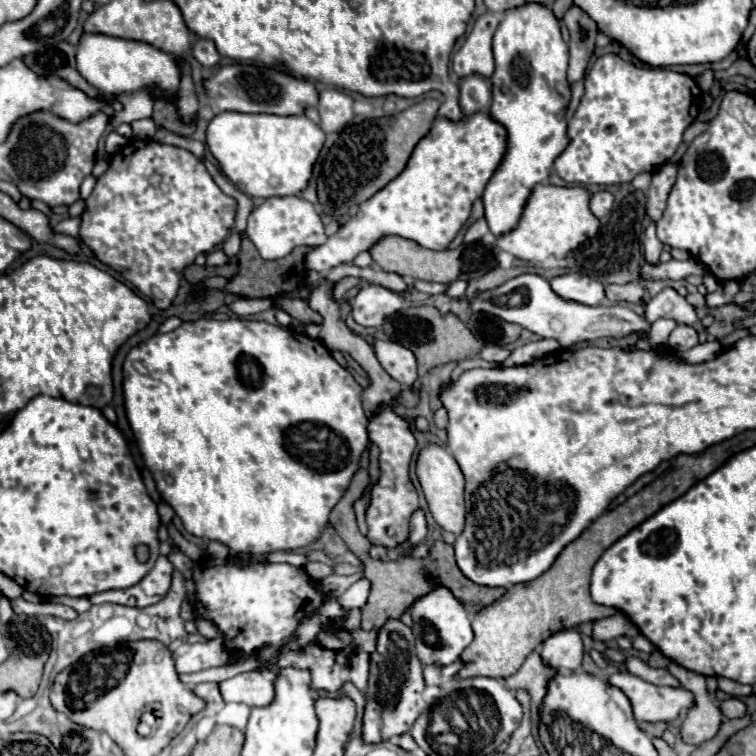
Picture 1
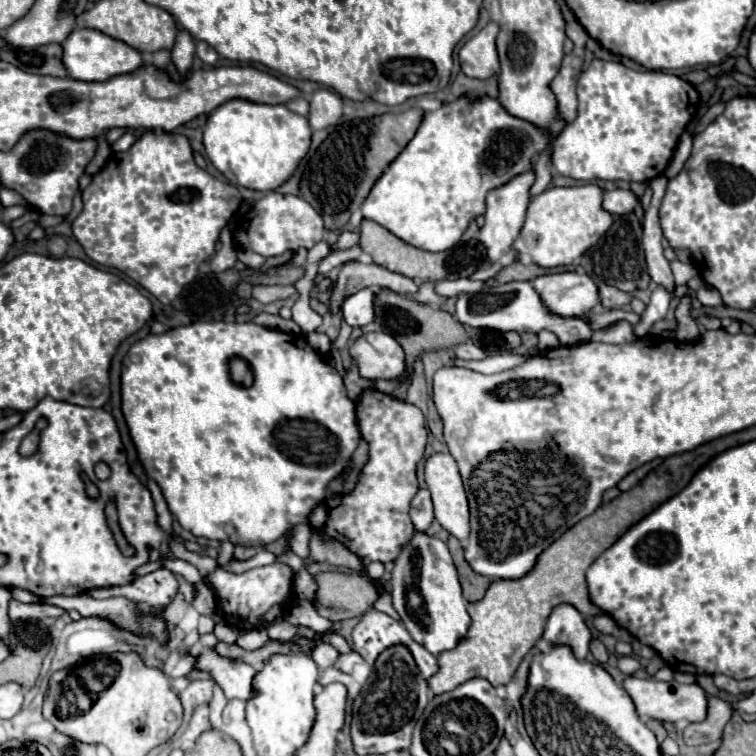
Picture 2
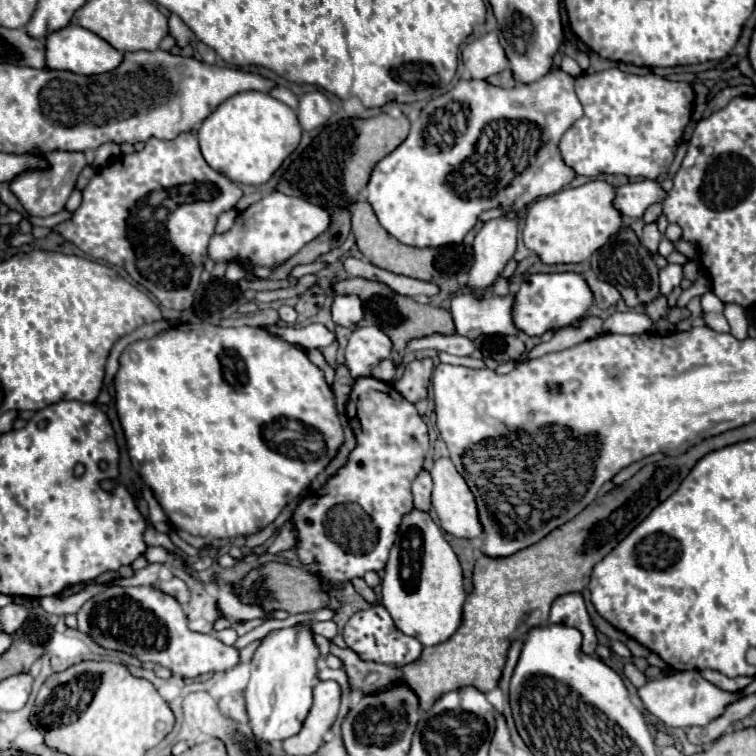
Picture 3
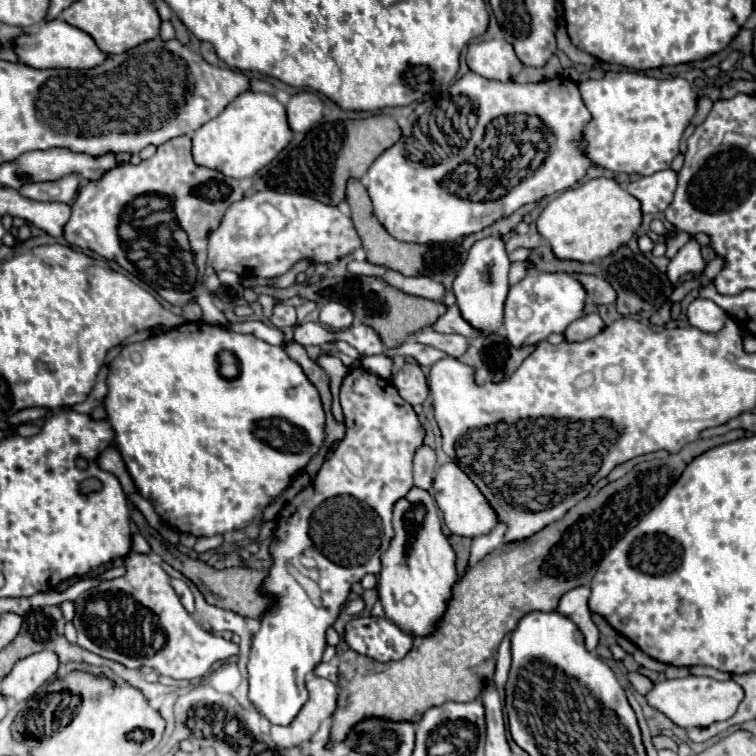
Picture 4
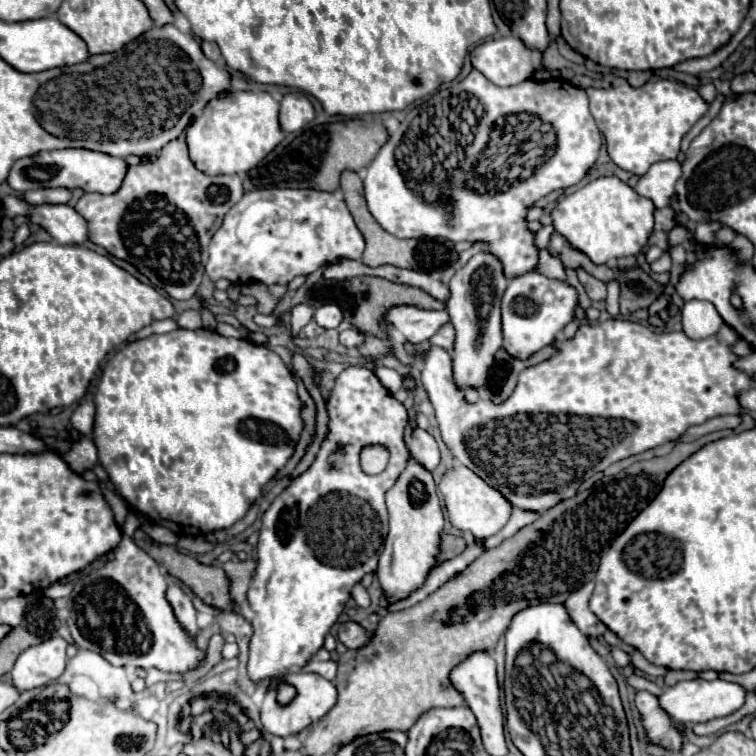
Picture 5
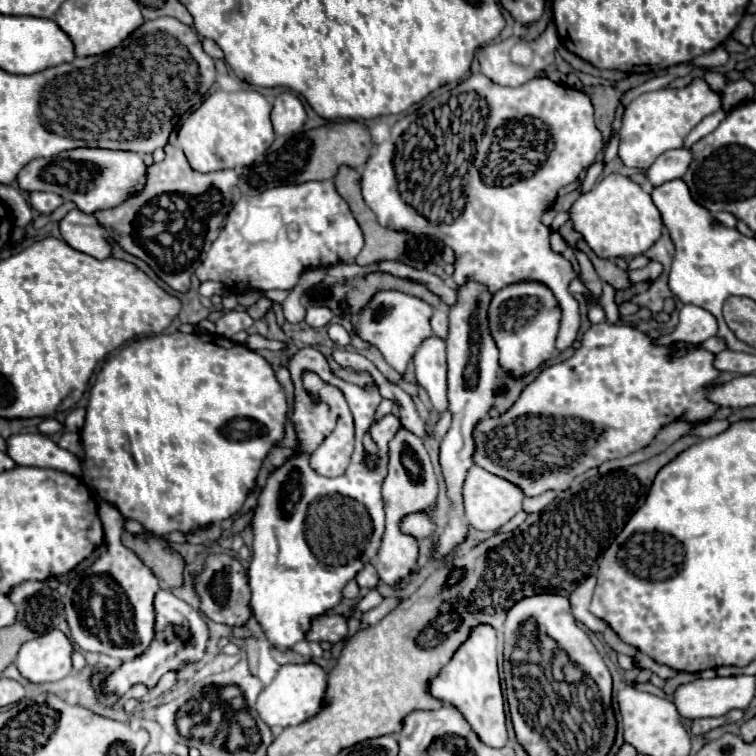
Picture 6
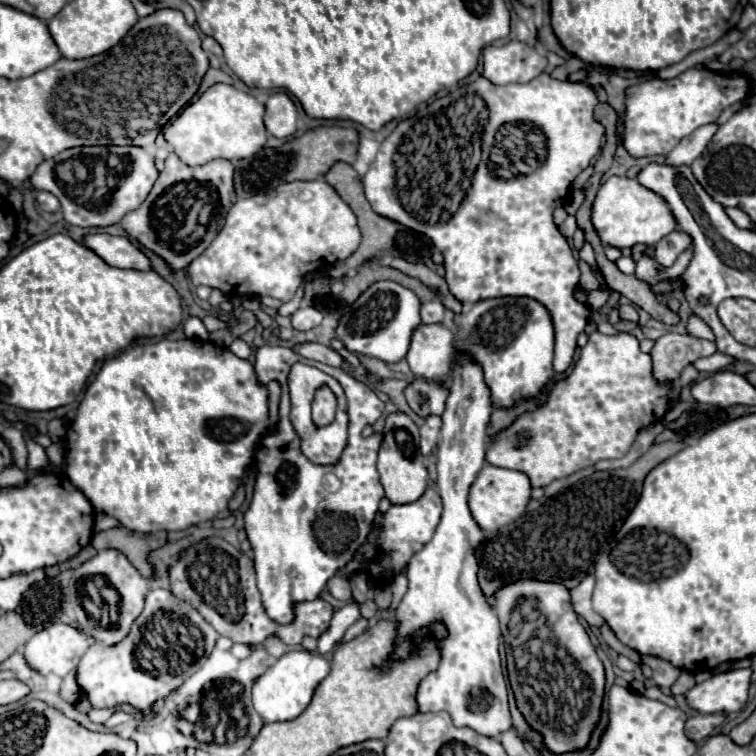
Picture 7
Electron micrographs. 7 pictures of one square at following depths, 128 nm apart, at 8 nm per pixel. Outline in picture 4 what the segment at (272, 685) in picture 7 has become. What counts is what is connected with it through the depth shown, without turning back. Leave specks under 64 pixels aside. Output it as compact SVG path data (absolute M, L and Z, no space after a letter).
M310 676L306 688L310 698L298 712L296 720L292 720L292 724L288 726L274 724L270 728L270 736L280 748L308 742L308 738L320 728L322 720L332 716L332 712L336 710L336 686L330 680Z

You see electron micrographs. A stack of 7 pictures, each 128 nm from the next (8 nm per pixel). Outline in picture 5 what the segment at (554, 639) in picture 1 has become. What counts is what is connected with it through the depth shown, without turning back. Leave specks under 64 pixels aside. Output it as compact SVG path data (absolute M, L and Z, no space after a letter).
M594 582L584 584L580 590L572 592L572 596L568 596L568 600L564 602L564 606L566 606L572 622L574 622L586 636L598 638L598 636L604 634L606 626L604 626L604 624L590 612L590 608L588 608L588 600L590 600L590 596L592 596L592 590L594 590Z

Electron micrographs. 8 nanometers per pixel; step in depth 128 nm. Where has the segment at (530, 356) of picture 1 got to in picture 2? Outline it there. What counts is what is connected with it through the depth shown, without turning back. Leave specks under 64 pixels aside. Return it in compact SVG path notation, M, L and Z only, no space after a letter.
M508 352L508 354L488 356L484 360L460 360L460 358L452 358L452 364L460 366L460 368L470 368L470 370L480 372L480 374L494 374L494 372L502 372L502 370L514 368L514 366L522 364L524 360L526 360L524 356Z

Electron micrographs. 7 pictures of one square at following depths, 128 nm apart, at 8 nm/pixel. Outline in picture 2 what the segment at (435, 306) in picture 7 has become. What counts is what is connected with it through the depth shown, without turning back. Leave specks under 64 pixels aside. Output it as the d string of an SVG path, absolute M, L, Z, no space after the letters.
M474 342L456 344L456 348L452 348L452 350L454 350L454 354L458 358L464 358L464 360L478 360L478 358L484 358L486 356L486 352L480 346L476 346Z

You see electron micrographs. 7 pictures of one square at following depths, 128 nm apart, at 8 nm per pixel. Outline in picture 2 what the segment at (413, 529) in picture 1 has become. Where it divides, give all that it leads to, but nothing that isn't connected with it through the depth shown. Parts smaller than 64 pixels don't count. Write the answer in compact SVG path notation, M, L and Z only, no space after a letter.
M418 490L414 500L412 500L412 508L410 508L410 518L414 522L416 530L428 530L428 526L434 520L434 512L432 512L432 500L430 500L430 492L428 490Z

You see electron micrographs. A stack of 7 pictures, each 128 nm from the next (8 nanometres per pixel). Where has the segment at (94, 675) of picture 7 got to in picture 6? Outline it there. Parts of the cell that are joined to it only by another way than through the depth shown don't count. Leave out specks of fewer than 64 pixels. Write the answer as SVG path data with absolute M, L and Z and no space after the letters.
M158 590L154 596L154 610L156 610L156 640L148 646L148 652L142 652L136 656L136 660L124 660L114 672L110 672L100 682L100 692L106 696L122 696L132 686L142 684L148 690L152 690L158 680L166 672L180 672L190 664L196 664L202 660L208 636L208 624L202 618L198 610L194 610L184 600L176 598L170 590Z

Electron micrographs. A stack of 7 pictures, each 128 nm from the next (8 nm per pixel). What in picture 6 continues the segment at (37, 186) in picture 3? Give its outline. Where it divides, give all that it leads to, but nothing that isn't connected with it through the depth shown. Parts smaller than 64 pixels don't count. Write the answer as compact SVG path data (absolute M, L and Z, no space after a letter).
M32 192L29 194L29 203L40 214L49 215L62 204L62 198L54 192Z

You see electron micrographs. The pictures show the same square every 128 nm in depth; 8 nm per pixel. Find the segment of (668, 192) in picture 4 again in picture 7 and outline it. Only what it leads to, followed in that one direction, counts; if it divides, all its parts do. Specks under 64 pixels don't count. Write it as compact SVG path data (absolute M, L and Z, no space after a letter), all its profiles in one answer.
M716 122L696 128L696 132L688 134L684 140L680 140L680 144L668 154L666 164L674 164L674 166L692 164L694 158L700 156L704 152L704 148L708 148L712 136L716 134L716 128L718 128Z

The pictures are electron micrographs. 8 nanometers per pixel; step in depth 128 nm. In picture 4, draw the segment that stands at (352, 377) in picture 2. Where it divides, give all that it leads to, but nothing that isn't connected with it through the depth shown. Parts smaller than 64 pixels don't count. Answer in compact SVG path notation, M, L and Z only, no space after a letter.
M320 354L316 358L316 364L328 374L330 378L330 392L332 392L332 416L336 422L342 422L342 410L340 410L340 404L338 404L338 390L340 390L340 384L342 384L342 378L346 376L348 368L340 362L340 358L336 356L330 356L330 354Z

